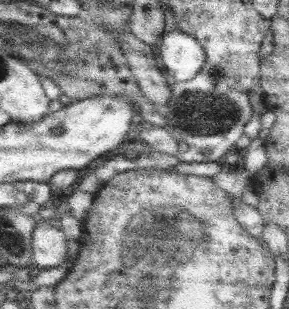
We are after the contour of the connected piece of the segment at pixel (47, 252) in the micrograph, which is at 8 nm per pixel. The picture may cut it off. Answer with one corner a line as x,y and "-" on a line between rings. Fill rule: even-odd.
38,220
32,231
31,265
35,271
52,269
67,261
68,243
58,225

